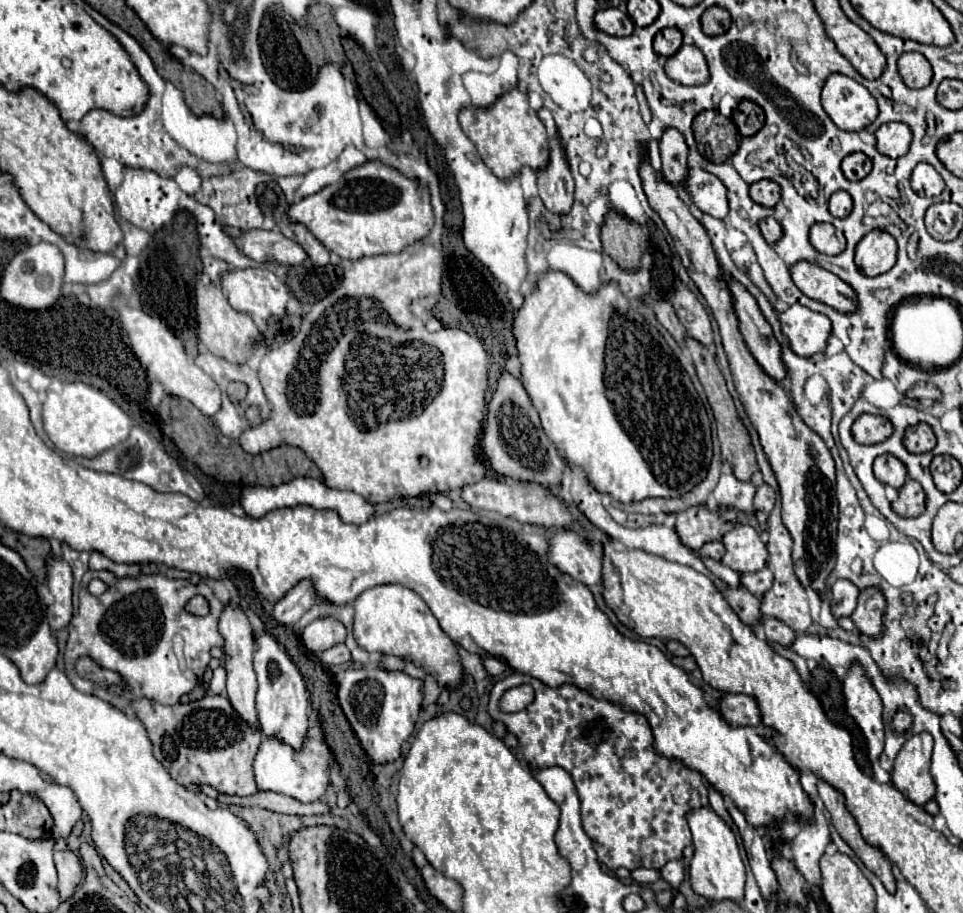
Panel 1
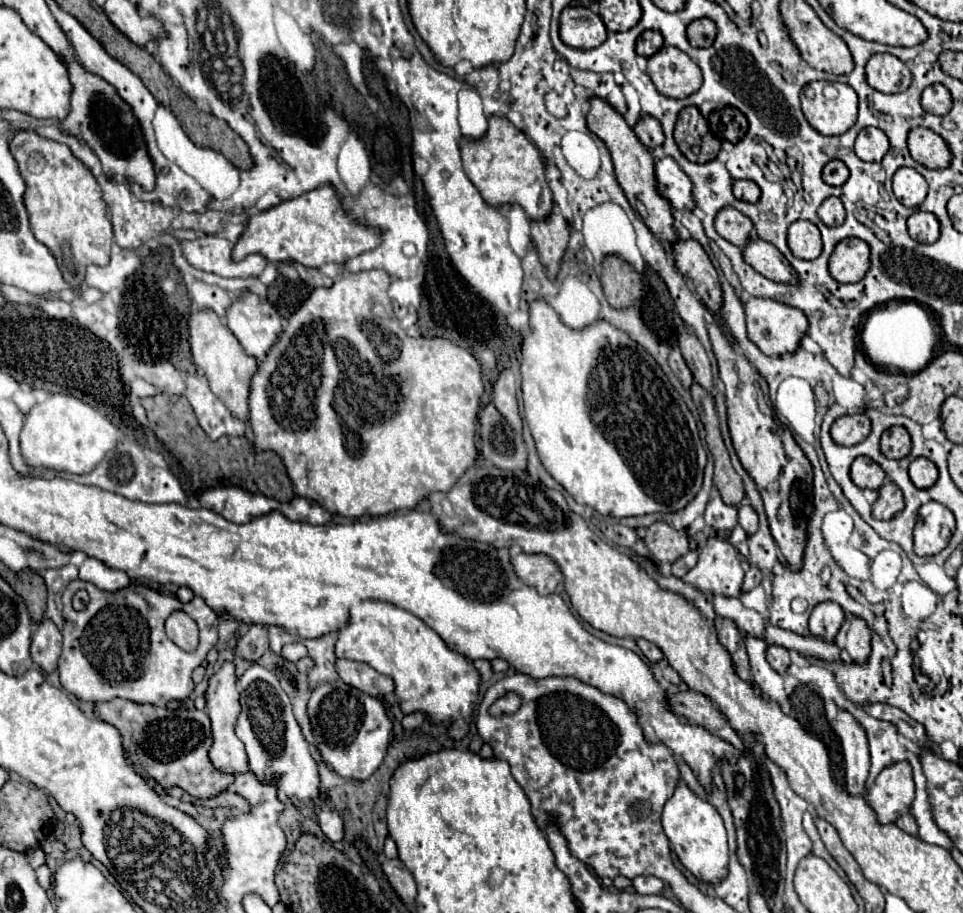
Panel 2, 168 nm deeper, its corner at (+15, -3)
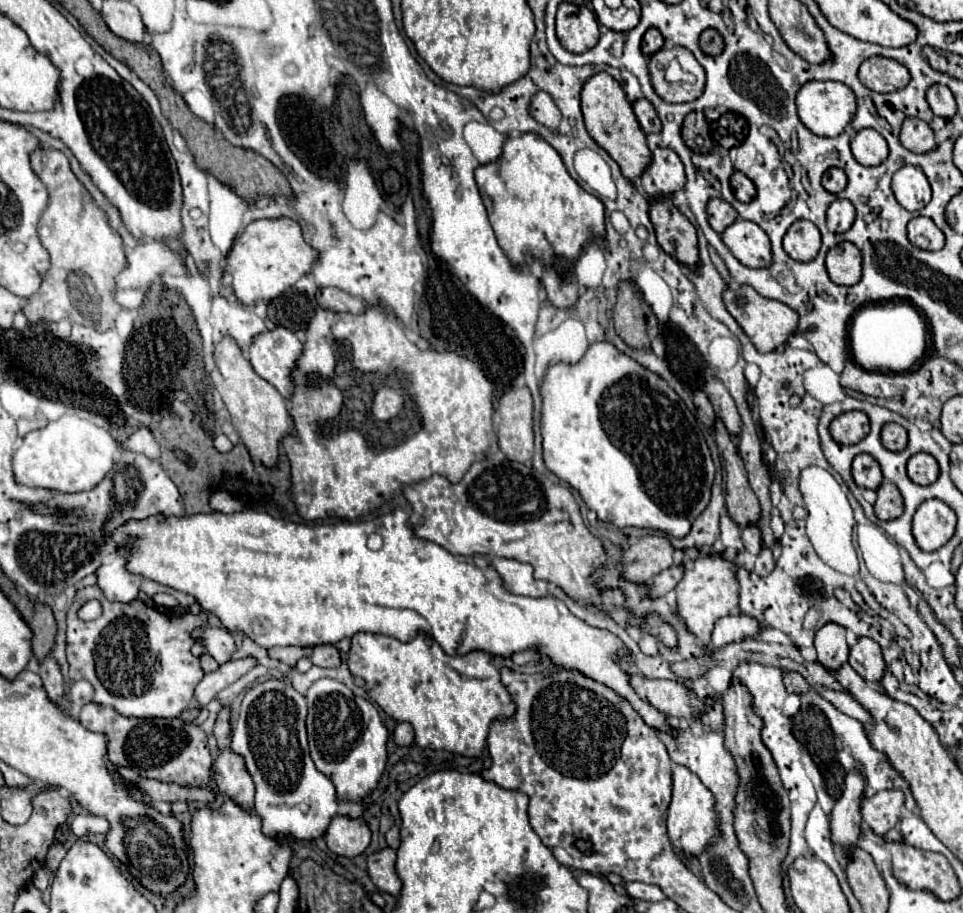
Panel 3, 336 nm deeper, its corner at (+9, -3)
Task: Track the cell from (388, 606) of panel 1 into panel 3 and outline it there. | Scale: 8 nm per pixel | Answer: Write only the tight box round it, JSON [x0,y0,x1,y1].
[348,633,516,757]

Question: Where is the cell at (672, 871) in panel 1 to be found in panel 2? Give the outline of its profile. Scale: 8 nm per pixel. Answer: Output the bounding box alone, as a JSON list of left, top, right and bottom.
[632,877,664,895]

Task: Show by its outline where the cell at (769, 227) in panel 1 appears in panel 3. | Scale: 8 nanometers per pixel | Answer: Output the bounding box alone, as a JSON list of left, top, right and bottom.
[706,199,738,233]

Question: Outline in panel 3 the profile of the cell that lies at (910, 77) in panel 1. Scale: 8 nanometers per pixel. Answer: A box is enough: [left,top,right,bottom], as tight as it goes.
[860,57,910,93]

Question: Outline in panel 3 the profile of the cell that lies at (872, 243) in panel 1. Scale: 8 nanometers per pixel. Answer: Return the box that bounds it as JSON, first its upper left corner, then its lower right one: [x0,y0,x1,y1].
[826,243,862,285]

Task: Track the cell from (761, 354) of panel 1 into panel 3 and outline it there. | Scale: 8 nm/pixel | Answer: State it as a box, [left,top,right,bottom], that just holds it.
[650,197,700,271]

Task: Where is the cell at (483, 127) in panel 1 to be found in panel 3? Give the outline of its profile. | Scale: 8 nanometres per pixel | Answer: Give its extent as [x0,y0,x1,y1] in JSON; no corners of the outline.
[476,133,604,265]

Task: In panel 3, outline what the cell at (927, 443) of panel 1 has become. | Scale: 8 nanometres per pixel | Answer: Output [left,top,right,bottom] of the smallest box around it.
[882,423,908,453]

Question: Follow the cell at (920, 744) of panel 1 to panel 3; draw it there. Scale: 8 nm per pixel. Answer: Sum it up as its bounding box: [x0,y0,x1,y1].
[862,789,904,835]

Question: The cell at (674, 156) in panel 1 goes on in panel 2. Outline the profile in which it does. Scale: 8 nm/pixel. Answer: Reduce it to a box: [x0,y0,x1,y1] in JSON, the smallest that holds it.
[634,115,664,147]

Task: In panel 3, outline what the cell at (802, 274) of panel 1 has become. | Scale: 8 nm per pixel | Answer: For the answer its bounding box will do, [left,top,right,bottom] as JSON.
[722,219,772,267]

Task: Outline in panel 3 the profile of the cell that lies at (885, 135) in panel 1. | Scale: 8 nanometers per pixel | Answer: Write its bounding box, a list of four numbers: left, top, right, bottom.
[852,129,888,165]

